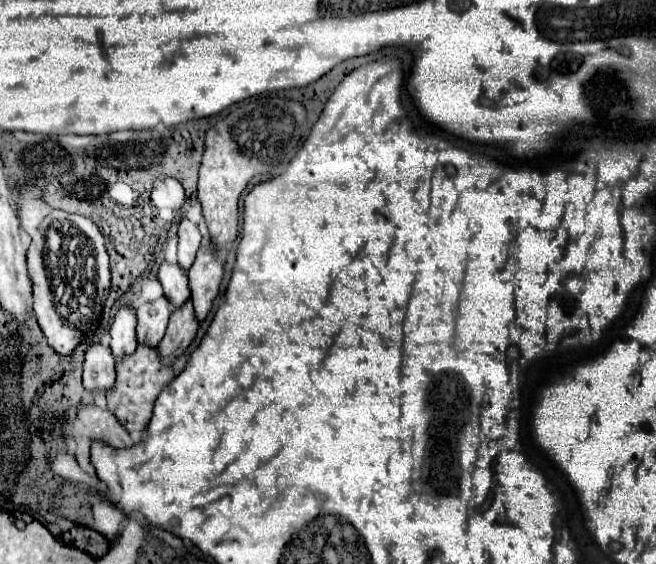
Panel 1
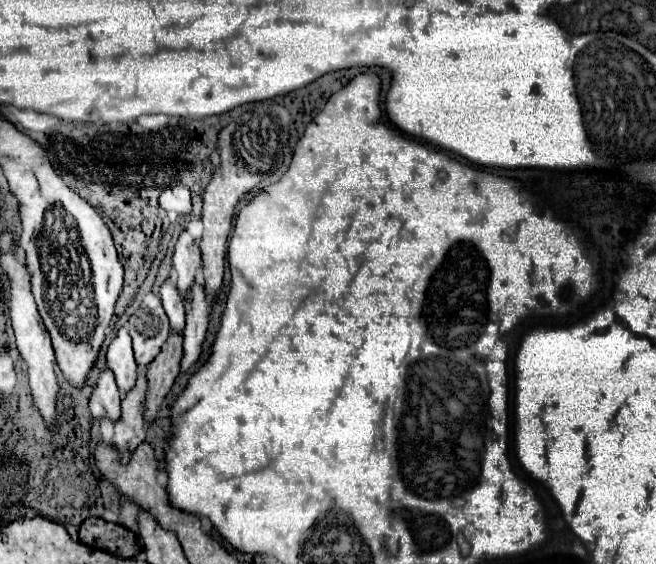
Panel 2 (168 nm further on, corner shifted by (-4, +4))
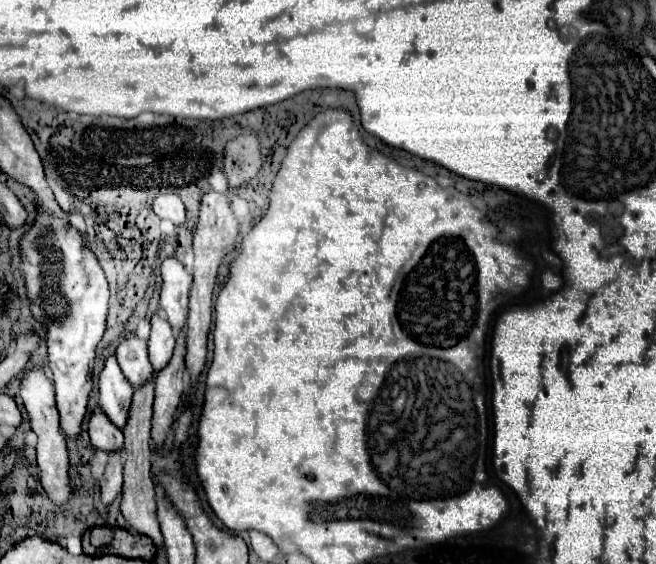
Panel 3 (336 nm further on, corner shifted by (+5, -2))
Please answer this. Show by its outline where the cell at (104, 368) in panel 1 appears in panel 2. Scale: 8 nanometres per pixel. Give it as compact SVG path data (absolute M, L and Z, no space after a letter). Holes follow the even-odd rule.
M103 368L89 398L89 408L91 408L93 418L107 416L111 420L117 420L121 414L119 402L121 402L121 390L117 388L115 374L113 370Z

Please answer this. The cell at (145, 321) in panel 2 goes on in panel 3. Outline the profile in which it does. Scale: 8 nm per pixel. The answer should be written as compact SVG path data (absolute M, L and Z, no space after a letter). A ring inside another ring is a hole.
M126 334L126 340L116 350L116 360L134 390L144 386L154 374L146 344L136 334Z

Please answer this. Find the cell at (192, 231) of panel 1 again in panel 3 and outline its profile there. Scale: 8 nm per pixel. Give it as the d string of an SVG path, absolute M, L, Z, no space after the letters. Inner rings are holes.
M166 258L162 264L162 278L164 282L160 292L160 308L166 312L172 330L178 334L186 326L188 290L192 276L176 258Z

